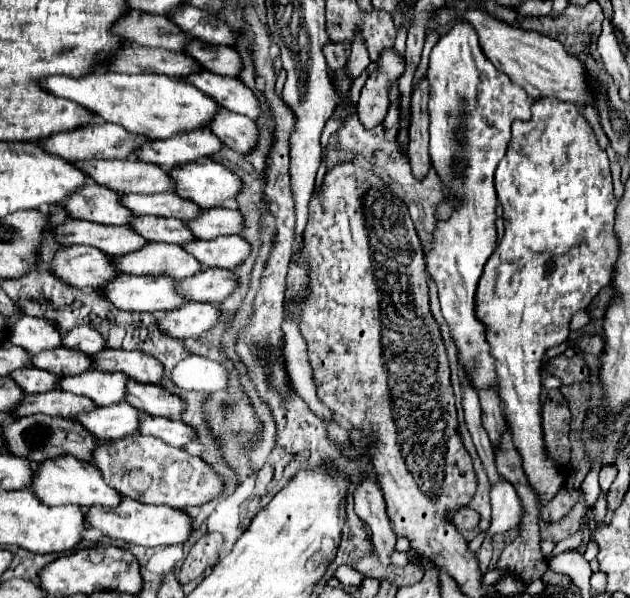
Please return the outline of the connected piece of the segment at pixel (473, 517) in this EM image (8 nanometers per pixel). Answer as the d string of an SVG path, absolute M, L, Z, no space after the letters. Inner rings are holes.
M467 507L457 509L451 519L459 529L477 529L479 527L479 513L473 509L467 509Z

